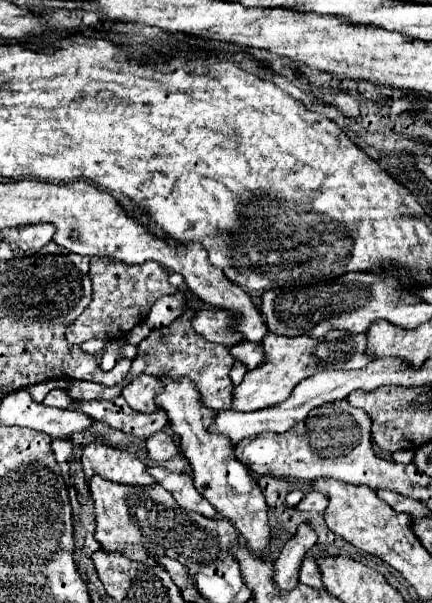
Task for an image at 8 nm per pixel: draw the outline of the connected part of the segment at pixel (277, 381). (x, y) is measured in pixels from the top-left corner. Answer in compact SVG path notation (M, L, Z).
M331 331L321 339L311 339L307 335L285 337L271 333L271 337L263 339L263 349L265 349L265 361L257 365L253 371L247 371L243 381L233 387L231 409L235 411L257 411L277 405L279 401L285 401L287 393L291 393L291 387L315 375L317 371L359 369L371 361L365 355L365 335L349 335L339 331Z

